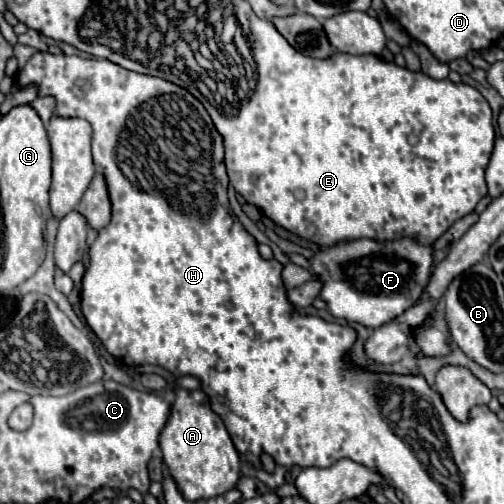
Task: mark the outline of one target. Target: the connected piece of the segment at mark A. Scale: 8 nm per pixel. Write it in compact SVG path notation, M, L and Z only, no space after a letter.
M199 389L175 391L169 419L159 435L159 445L171 477L177 481L179 491L189 501L223 495L239 481L239 453L233 447L223 421L211 411L207 395Z

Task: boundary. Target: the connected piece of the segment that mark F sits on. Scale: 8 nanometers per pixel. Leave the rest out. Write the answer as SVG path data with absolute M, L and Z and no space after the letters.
M357 239L351 243L339 243L335 247L321 249L311 259L311 265L313 275L319 275L323 281L321 299L327 301L333 317L343 317L349 323L355 321L377 329L401 315L419 299L433 267L431 251L431 247L423 247L411 239Z

